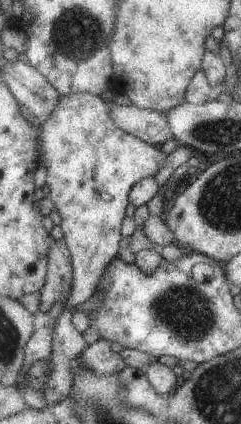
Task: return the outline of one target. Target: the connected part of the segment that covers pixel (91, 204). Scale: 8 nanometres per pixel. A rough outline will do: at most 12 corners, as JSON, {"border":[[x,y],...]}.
{"border":[[102,96],[43,125],[73,280],[53,332],[49,404],[87,348],[71,310],[118,256],[129,192],[169,154],[123,132]]}

